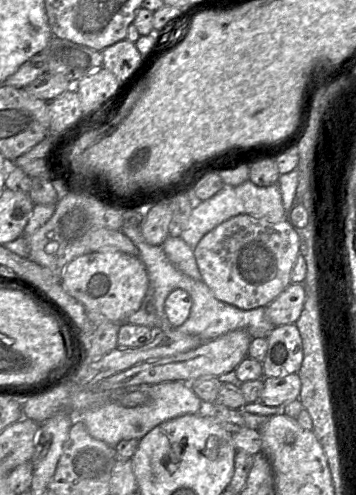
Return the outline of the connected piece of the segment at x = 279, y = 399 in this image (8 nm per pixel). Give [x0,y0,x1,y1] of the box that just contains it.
[260,373,301,407]

